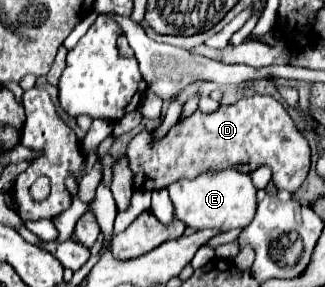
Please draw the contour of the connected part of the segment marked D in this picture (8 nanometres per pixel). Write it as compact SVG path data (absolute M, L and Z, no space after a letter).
M249 96L233 106L221 106L213 114L193 112L189 118L177 122L165 138L149 144L151 134L143 130L129 146L129 166L135 174L135 190L161 190L181 178L197 178L203 172L219 172L235 168L253 172L261 164L273 170L275 188L297 192L309 174L309 144L295 128L285 108L271 96Z

